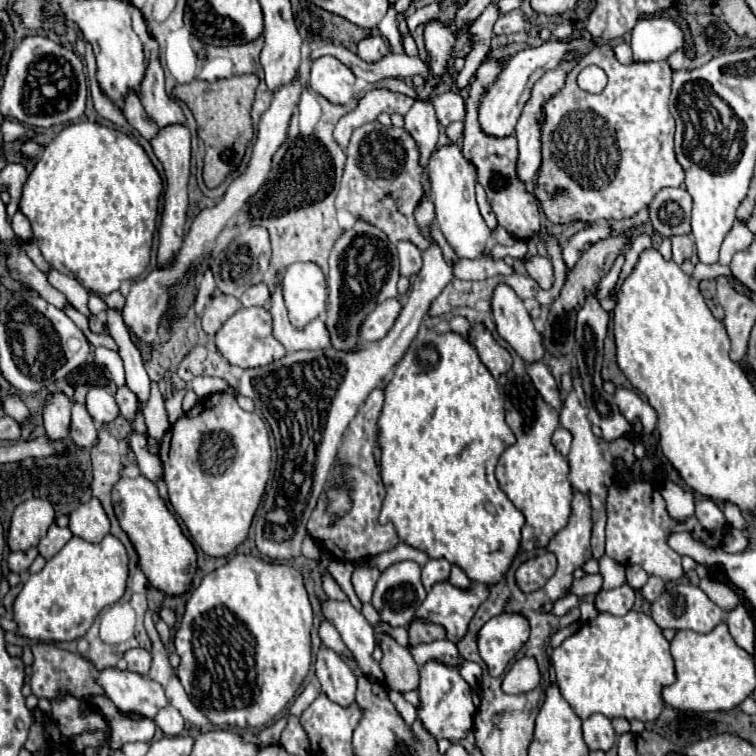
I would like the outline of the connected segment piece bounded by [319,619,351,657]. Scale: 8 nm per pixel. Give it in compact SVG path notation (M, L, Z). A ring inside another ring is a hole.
M321 621L321 625L319 625L319 637L321 637L321 641L325 643L325 647L329 647L329 649L333 649L335 653L339 653L339 655L347 655L347 657L351 657L351 653L347 651L347 647L345 647L345 643L341 641L341 637L339 637L339 633L337 633L337 629L329 623L329 621Z

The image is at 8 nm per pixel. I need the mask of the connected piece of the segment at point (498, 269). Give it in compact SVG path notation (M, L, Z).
M489 253L481 255L479 259L461 259L453 265L453 275L457 279L469 279L469 281L475 281L475 279L487 279L489 275L511 275L513 269L509 265L505 265L505 261L501 259L495 259L495 261L489 261Z

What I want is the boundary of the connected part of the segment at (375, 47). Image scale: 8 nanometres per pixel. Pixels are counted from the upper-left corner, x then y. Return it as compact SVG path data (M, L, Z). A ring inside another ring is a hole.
M369 35L359 43L357 55L365 61L365 63L377 63L381 61L385 55L389 53L389 47L385 45L385 41L379 35Z

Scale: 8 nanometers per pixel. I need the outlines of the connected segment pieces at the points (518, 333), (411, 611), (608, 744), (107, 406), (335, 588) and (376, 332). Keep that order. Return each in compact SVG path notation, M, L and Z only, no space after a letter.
M497 285L493 295L493 317L499 335L517 351L525 363L545 359L541 335L535 331L529 311L509 285Z
M401 561L381 573L371 603L389 625L409 627L425 597L427 591L421 585L421 567L415 561Z
M595 713L589 719L585 719L583 721L583 739L591 751L597 751L597 749L609 751L617 739L611 719L607 719L601 713Z
M91 387L85 397L85 407L97 423L109 423L119 415L115 397L107 387Z
M323 573L323 591L327 593L329 599L337 599L337 601L347 601L347 595L339 589L339 585L327 575Z
M389 299L377 305L369 313L369 317L365 317L365 321L361 323L359 329L361 341L377 341L385 337L393 327L393 321L399 317L399 313L401 313L401 303L397 299Z

